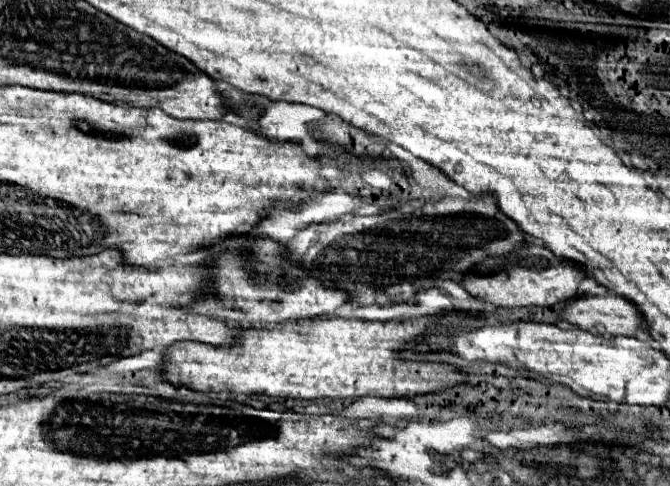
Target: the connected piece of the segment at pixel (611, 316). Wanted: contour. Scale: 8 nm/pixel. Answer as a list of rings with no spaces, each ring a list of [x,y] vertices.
[[[616,295],[578,297],[574,303],[570,303],[564,309],[562,319],[576,323],[584,331],[590,331],[594,335],[602,335],[604,339],[612,339],[618,335],[636,335],[636,331],[646,331],[646,321],[644,321],[640,309],[632,301],[628,301],[624,297],[616,297]]]

